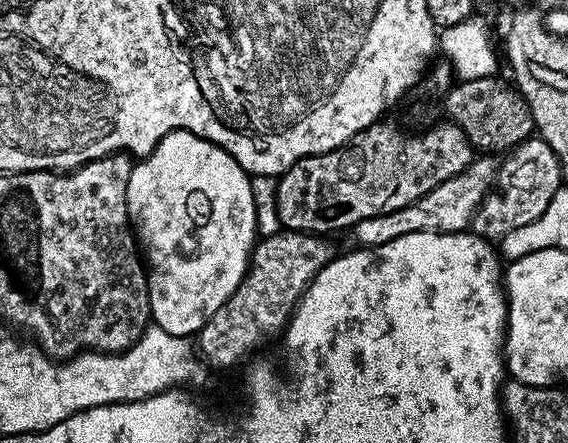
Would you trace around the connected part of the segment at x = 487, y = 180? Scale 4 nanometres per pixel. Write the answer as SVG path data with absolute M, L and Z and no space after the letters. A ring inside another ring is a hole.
M480 154L478 157L472 158L470 165L461 173L457 173L457 177L449 177L449 181L441 181L441 185L429 189L429 193L425 193L425 197L421 197L395 212L361 220L353 228L356 244L359 247L376 247L385 245L389 241L397 241L397 237L405 237L405 233L467 231L476 209L483 204L483 199L495 186L495 179L499 176L499 164L500 160L494 154Z

